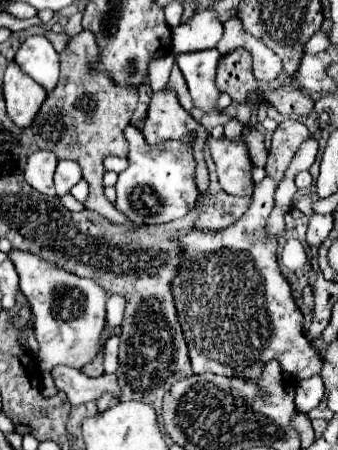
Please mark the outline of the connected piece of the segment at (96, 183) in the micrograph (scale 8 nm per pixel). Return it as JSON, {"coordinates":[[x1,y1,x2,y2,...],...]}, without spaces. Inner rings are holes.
{"coordinates":[[82,31,68,41,64,51,60,53,60,81,56,89,48,93,36,117,36,125,32,125,32,135,40,149,48,149,58,159,72,159,80,165,82,179,90,185,90,195,84,201,84,209,106,217,110,223,124,225,128,229,138,229,136,223,124,217,106,199,102,185,102,177,106,173,104,159,110,155,128,155,128,141,124,139,124,129,130,125,132,113,136,109,138,89,124,89,112,85,112,81,108,81,104,73,84,73,88,61,92,61,92,53,96,53,96,41,92,33]]}

